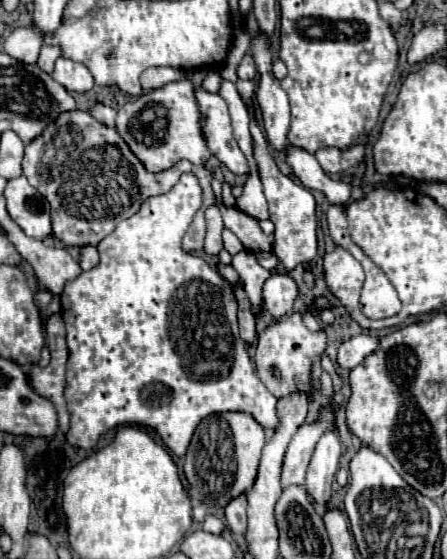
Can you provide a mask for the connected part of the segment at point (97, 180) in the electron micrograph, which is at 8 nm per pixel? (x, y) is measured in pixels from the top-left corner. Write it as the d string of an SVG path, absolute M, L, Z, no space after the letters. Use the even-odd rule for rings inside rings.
M86 111L60 113L60 117L56 117L56 121L52 121L44 129L44 133L40 133L40 137L36 137L26 145L22 169L30 185L50 203L54 239L62 241L62 245L66 247L78 247L78 249L82 249L84 245L96 247L104 237L108 237L116 229L118 219L134 215L148 197L168 193L182 173L192 171L202 183L204 205L196 213L192 229L186 231L182 249L194 253L204 247L206 237L204 211L210 205L216 205L216 195L212 193L210 187L212 171L202 165L198 167L188 161L182 161L166 171L148 173L142 161L130 151L126 141L120 137L120 133L114 127L100 125L100 121L96 121ZM54 151L56 151L56 169L54 169Z

